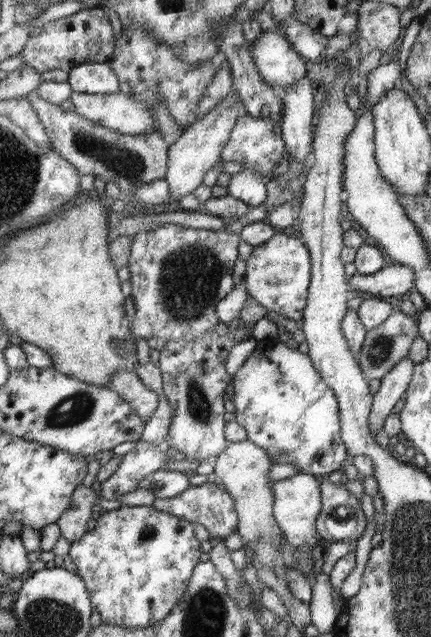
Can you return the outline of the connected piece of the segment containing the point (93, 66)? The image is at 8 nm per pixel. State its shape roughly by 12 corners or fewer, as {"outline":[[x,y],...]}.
{"outline":[[108,62],[83,63],[69,71],[73,91],[108,95],[119,91]]}

